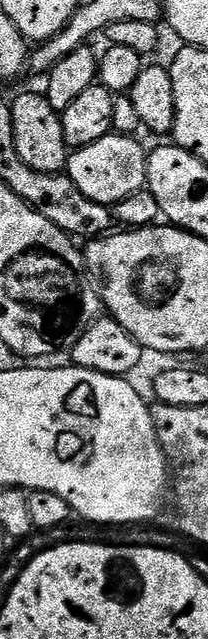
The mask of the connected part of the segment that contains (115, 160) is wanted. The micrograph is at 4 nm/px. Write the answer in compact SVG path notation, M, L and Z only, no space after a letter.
M112 132L93 144L78 147L68 157L65 167L67 177L77 184L77 188L81 188L85 196L89 196L89 200L108 208L114 207L115 203L125 200L125 196L133 196L133 192L147 185L148 151L143 150L142 144L135 140L126 134Z

